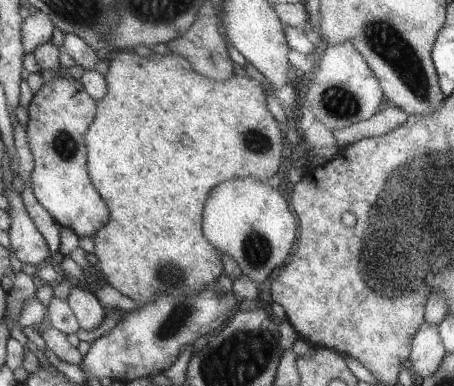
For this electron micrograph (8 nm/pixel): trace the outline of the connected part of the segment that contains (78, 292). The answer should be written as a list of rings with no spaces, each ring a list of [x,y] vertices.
[[[76,283],[66,302],[78,320],[79,329],[91,332],[103,324],[106,311],[91,288],[83,288]]]

